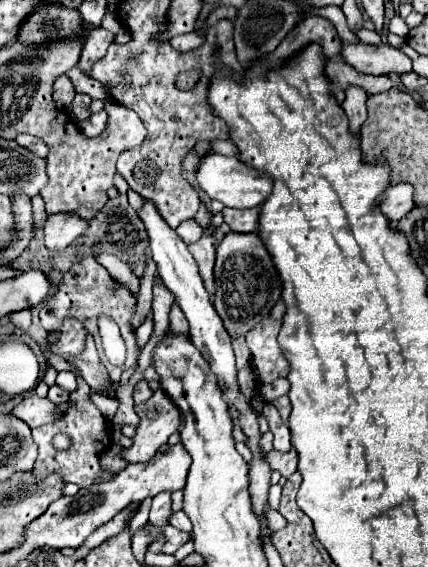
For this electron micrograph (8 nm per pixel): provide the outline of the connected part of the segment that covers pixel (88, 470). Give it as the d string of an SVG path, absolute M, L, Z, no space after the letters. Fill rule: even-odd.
M77 378L79 388L75 392L71 392L71 406L67 408L67 412L63 414L61 420L57 420L55 424L47 424L47 426L39 426L33 430L33 440L39 446L39 456L35 462L33 472L37 476L47 476L47 472L57 472L65 482L73 482L77 486L91 486L93 480L97 476L103 476L103 480L111 480L113 474L103 472L99 466L99 454L111 444L111 436L107 432L107 422L97 422L97 406L93 402L89 402L89 386L83 378ZM65 432L71 438L71 448L69 450L55 450L51 446L51 440L55 434Z

